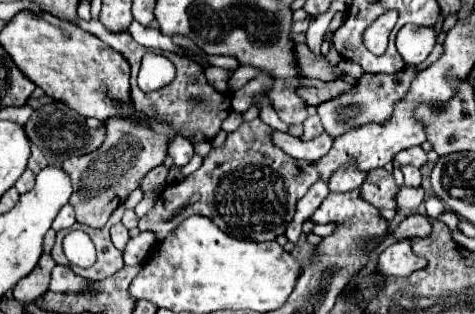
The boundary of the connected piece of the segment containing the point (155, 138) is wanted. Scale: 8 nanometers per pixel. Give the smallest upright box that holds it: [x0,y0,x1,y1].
[62,119,174,227]

